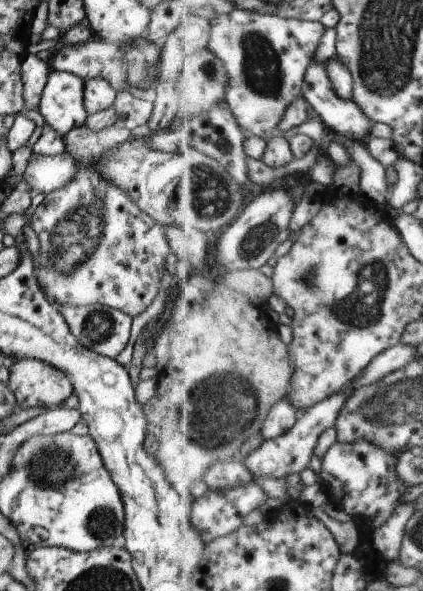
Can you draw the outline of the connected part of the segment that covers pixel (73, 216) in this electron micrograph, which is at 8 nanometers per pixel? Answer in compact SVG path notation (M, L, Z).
M83 124L63 135L65 151L80 162L80 172L64 188L46 195L31 220L31 227L40 241L40 254L35 263L38 270L36 279L46 297L53 302L79 307L98 303L134 318L145 312L153 299L161 295L168 276L177 265L162 226L142 212L123 190L90 168L90 164L104 151L130 138L129 129L115 124L100 132L89 131Z

